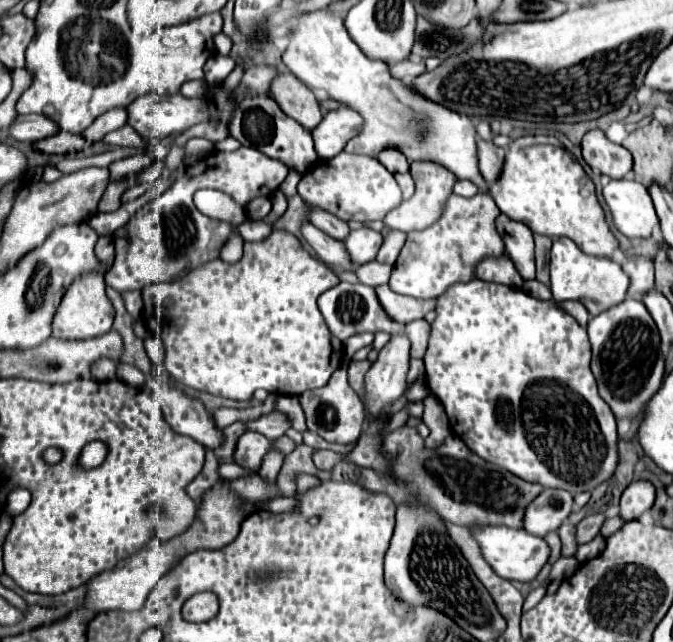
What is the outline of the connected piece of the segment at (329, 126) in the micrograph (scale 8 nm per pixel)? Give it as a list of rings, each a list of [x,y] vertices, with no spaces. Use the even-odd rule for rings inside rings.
[[[339,106],[337,110],[327,112],[321,124],[311,132],[319,158],[329,160],[331,156],[337,156],[359,132],[361,122],[361,116],[347,106]]]

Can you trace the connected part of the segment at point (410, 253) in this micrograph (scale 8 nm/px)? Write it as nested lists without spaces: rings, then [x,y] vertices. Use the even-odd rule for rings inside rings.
[[[479,192],[473,198],[451,194],[443,208],[443,216],[435,224],[407,234],[407,244],[403,246],[399,262],[395,262],[391,272],[391,290],[415,298],[437,298],[451,284],[473,280],[473,270],[479,260],[485,256],[505,254],[503,240],[495,230],[495,218],[499,214],[497,204],[485,192]]]

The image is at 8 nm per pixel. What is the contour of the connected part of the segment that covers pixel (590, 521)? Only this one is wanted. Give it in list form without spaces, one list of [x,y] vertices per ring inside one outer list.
[[[593,514],[593,516],[583,518],[583,520],[577,524],[577,534],[575,534],[577,544],[585,544],[585,542],[593,540],[593,538],[599,534],[599,528],[601,528],[603,520],[605,520],[603,514],[597,514],[597,516]]]

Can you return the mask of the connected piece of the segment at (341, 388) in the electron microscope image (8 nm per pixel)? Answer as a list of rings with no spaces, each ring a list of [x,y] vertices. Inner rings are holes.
[[[347,360],[333,372],[331,380],[323,388],[303,392],[299,396],[299,402],[303,406],[303,412],[307,418],[307,428],[311,432],[319,434],[327,442],[339,442],[339,444],[357,442],[359,432],[361,432],[361,424],[365,420],[365,408],[363,408],[361,398],[347,384]]]

